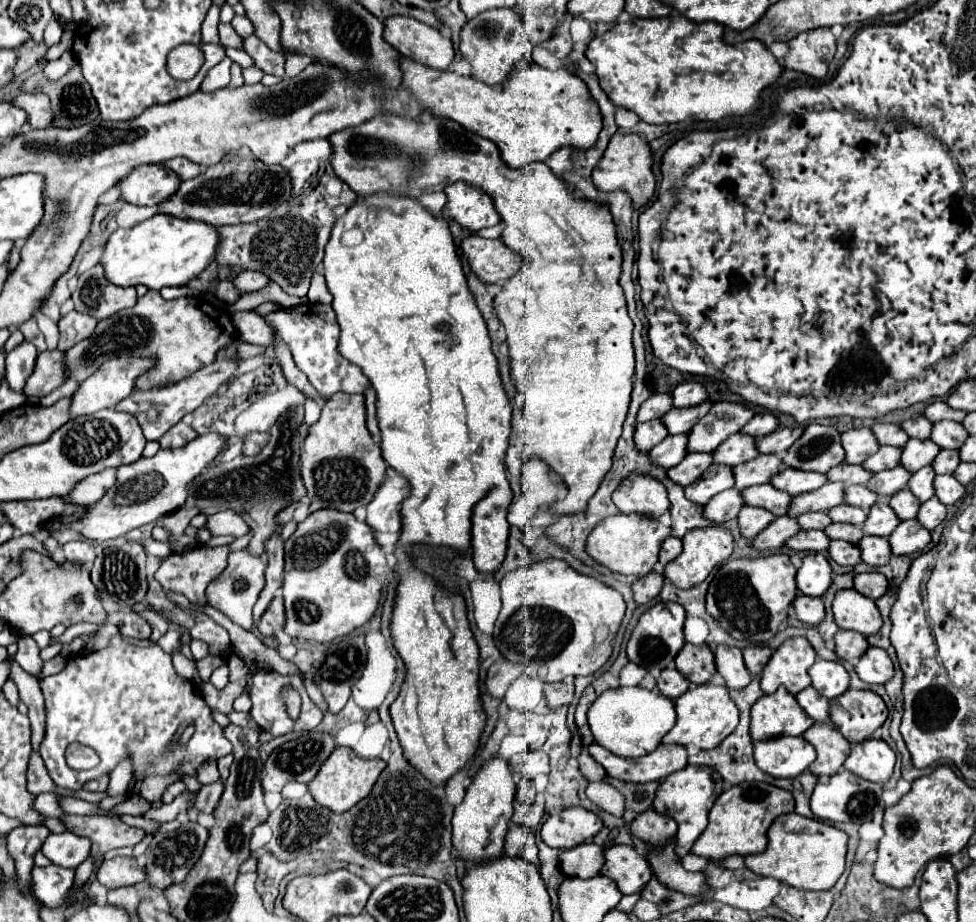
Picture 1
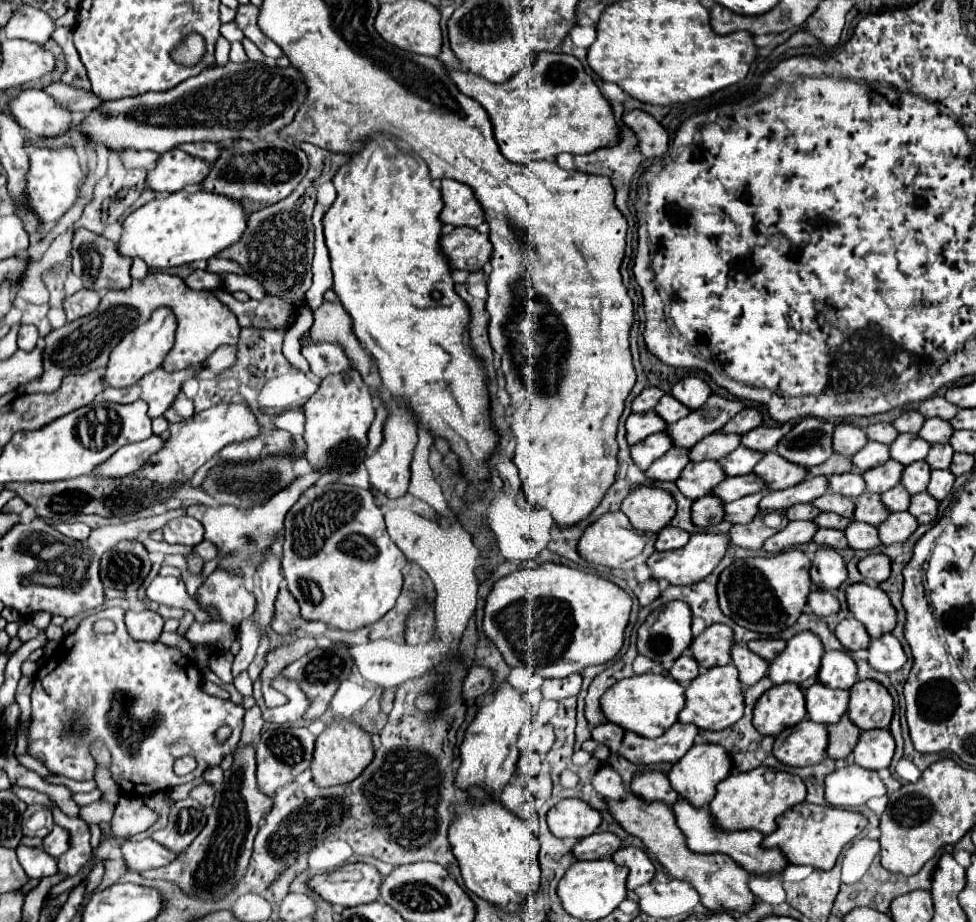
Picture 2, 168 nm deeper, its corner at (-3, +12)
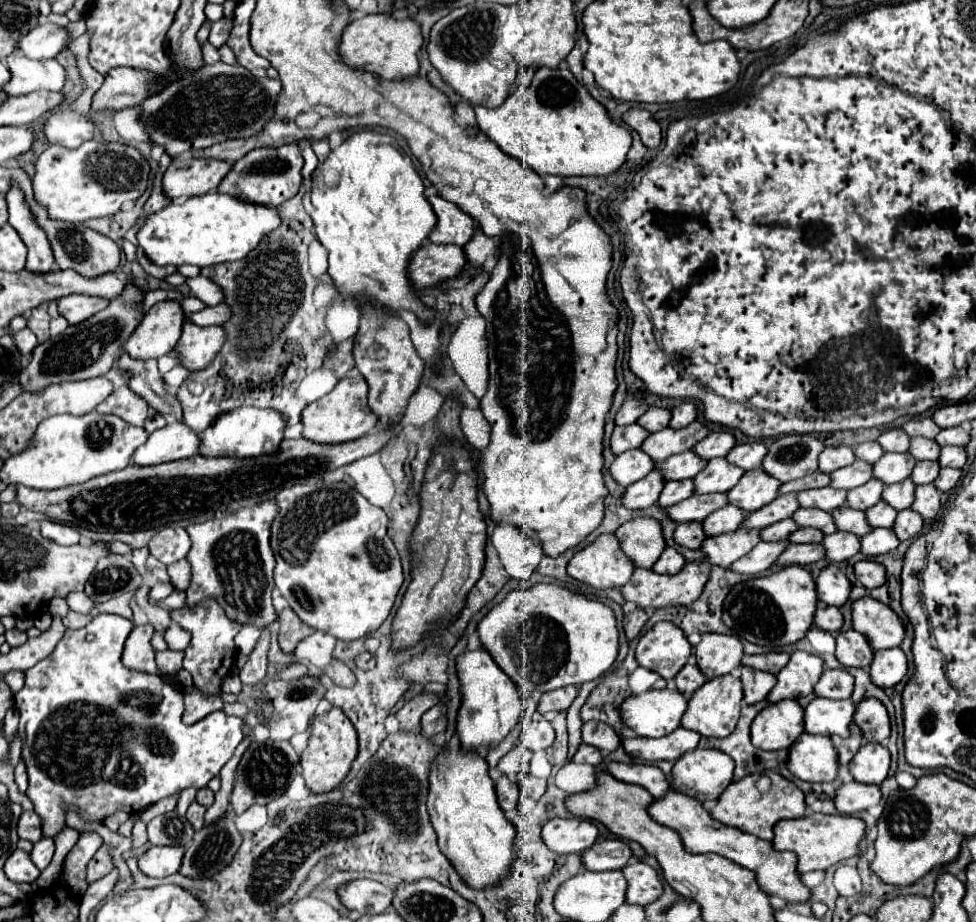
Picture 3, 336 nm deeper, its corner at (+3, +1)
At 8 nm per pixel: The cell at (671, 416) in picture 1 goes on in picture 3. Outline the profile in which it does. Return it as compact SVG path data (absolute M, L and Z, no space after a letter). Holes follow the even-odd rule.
M648 408L642 418L638 418L638 424L646 428L648 432L658 432L670 424L670 410L664 408Z

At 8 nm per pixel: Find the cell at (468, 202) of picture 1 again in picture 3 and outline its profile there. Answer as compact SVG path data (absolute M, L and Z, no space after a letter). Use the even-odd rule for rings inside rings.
M430 196L428 202L432 204L432 208L438 216L438 224L430 232L428 240L432 244L464 246L474 234L474 226L476 226L474 218L470 218L458 206L454 206L452 202L448 202L440 196Z

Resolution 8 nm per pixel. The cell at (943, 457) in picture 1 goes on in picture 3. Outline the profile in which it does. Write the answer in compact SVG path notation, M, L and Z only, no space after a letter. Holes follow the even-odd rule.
M924 460L924 462L916 462L914 470L912 470L912 482L918 486L918 484L932 484L936 480L940 472L940 466L938 462L930 462L930 460Z

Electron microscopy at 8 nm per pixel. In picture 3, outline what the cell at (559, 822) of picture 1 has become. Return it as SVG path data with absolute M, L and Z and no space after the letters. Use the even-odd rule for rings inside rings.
M554 818L542 826L542 838L552 852L582 854L596 842L598 828L584 818Z

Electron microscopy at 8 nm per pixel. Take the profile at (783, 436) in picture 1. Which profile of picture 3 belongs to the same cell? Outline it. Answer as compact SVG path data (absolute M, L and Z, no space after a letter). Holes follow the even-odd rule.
M752 442L752 444L738 444L734 446L726 460L734 466L740 466L742 470L754 470L762 466L762 458L766 456L766 446L760 442Z

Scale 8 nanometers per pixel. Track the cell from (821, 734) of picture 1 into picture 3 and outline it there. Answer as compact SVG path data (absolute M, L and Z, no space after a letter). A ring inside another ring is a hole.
M854 722L850 724L850 732L852 732L850 738L832 736L832 742L838 748L838 758L840 758L842 766L848 766L848 762L854 758L854 754L862 746L862 730L858 730L858 726Z

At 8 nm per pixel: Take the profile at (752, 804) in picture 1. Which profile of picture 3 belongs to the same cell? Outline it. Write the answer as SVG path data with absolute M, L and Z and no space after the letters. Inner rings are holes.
M766 772L766 776L772 780L768 792L760 792L756 788L756 780L760 778L760 774L750 774L738 782L732 782L718 798L718 804L712 808L710 812L712 818L726 826L734 826L742 832L750 832L762 840L772 840L774 838L772 828L778 820L804 816L806 802L804 802L802 790L792 780L786 780L784 776L780 776L778 772Z

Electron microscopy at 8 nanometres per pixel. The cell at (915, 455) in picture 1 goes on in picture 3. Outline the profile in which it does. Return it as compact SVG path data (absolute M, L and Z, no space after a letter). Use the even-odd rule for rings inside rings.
M888 452L872 466L872 474L874 474L874 478L878 478L880 482L884 482L888 486L888 484L906 480L912 474L914 464L916 464L916 460L908 452L904 452L904 454Z

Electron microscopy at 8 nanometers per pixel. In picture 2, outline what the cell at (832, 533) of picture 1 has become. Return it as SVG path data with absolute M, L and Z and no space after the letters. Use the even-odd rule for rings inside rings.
M822 513L822 515L818 515L816 517L816 521L814 521L818 527L830 527L830 529L844 529L844 527L848 527L848 523L850 523L850 519L844 519L844 517L840 517L840 515L836 515L836 513Z

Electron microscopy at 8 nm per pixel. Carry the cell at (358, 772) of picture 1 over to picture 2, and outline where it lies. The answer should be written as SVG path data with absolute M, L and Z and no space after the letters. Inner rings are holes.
M336 719L316 739L314 759L310 765L314 783L318 787L334 787L334 785L350 783L364 771L364 767L368 767L368 763L372 763L372 755L374 755L374 745L370 741L370 735L364 733L362 729L354 727L346 719Z

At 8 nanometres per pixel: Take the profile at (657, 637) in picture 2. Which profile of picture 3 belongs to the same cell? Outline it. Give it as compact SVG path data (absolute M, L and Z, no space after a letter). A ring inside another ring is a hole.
M658 622L640 638L636 646L636 660L640 666L668 680L682 670L690 652L692 646L678 626L672 622Z

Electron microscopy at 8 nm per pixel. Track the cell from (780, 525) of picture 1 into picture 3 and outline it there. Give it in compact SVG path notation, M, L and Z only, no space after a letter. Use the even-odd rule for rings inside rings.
M738 528L736 532L730 532L730 534L720 534L720 536L706 538L702 542L700 550L704 552L704 556L710 564L728 568L734 560L748 554L758 542L760 542L758 530Z

